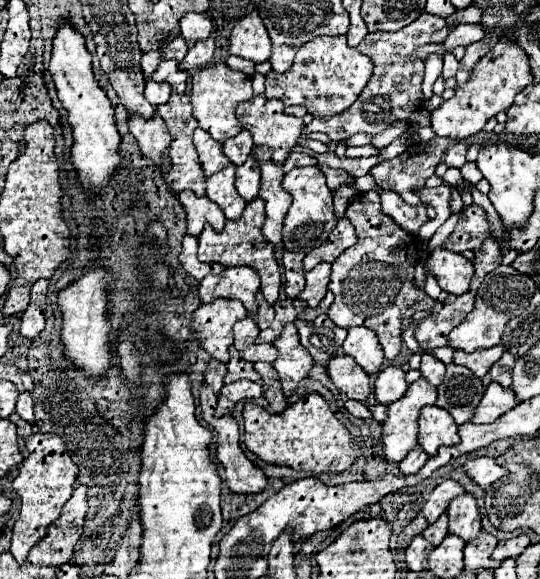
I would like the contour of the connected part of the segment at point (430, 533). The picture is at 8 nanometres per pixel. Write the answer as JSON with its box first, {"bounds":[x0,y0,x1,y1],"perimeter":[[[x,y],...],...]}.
{"bounds":[422,512,448,546],"perimeter":[[[444,512],[434,524],[428,524],[426,530],[422,532],[422,536],[424,536],[430,544],[434,544],[434,546],[438,546],[438,544],[444,540],[446,534],[448,534],[448,516],[446,516],[446,512]]]}

